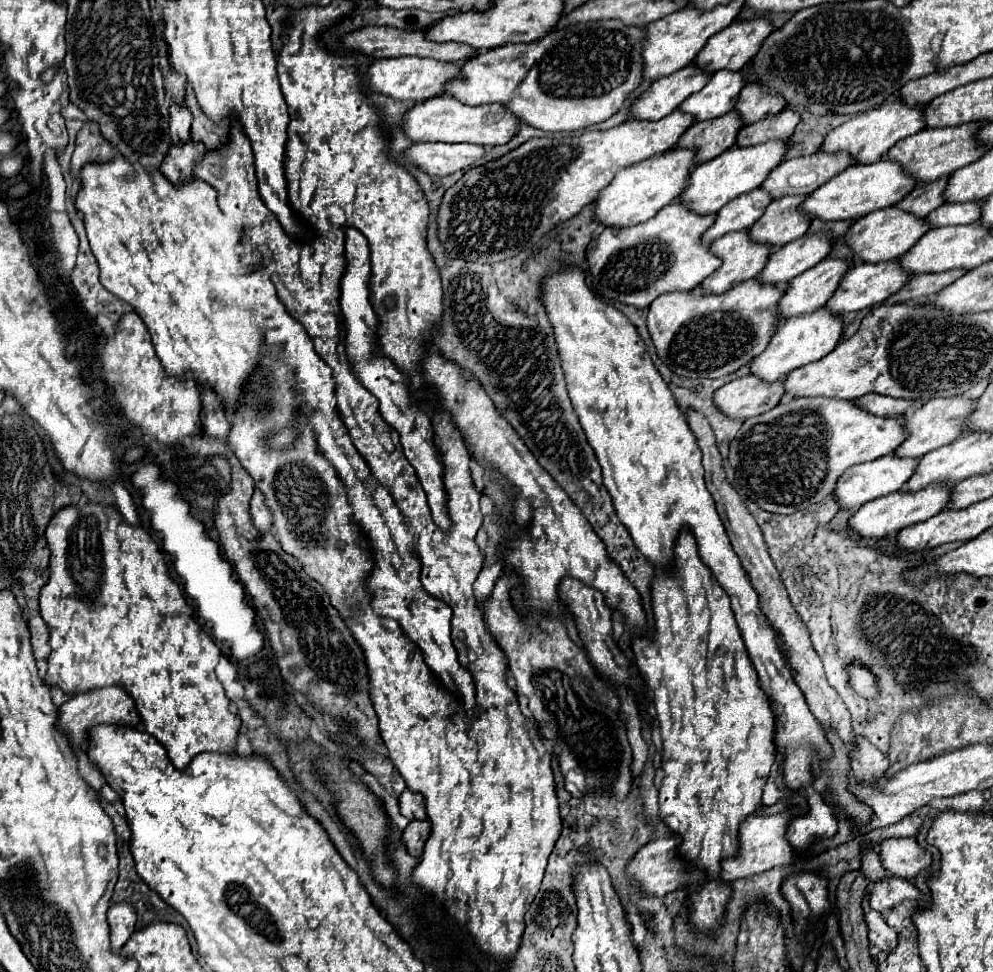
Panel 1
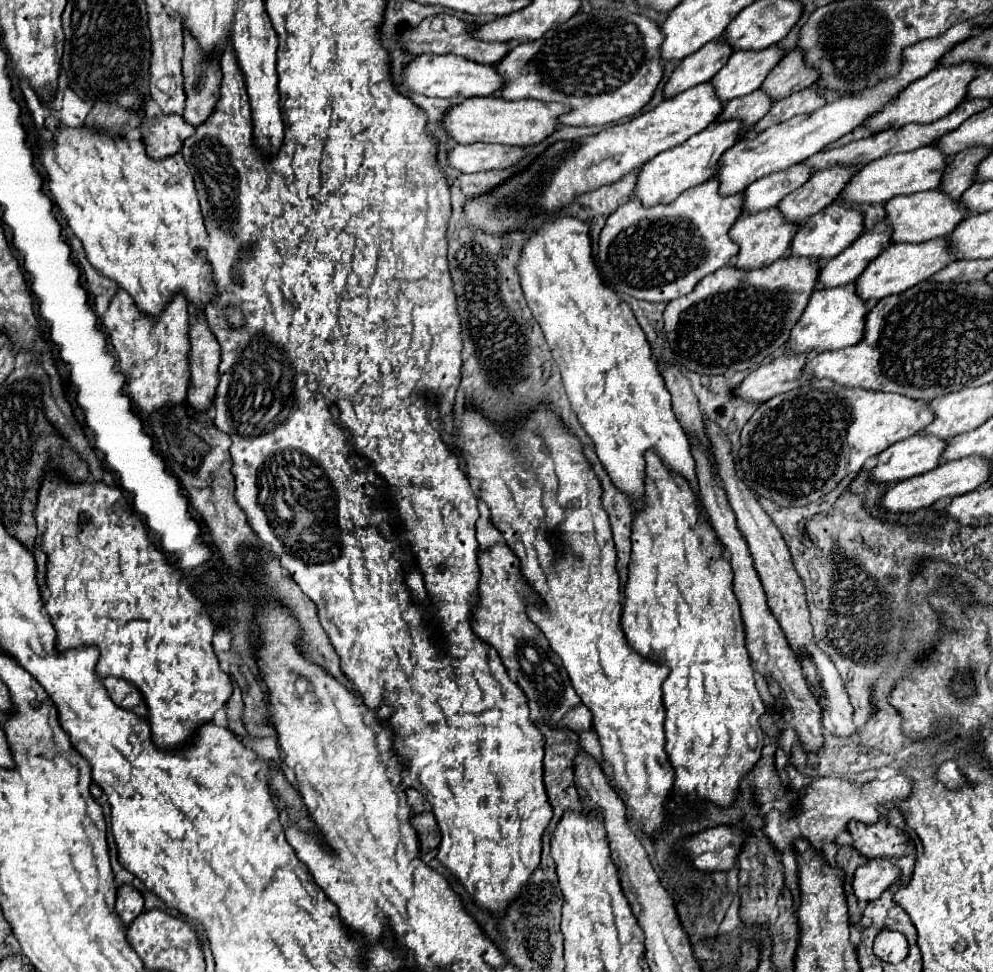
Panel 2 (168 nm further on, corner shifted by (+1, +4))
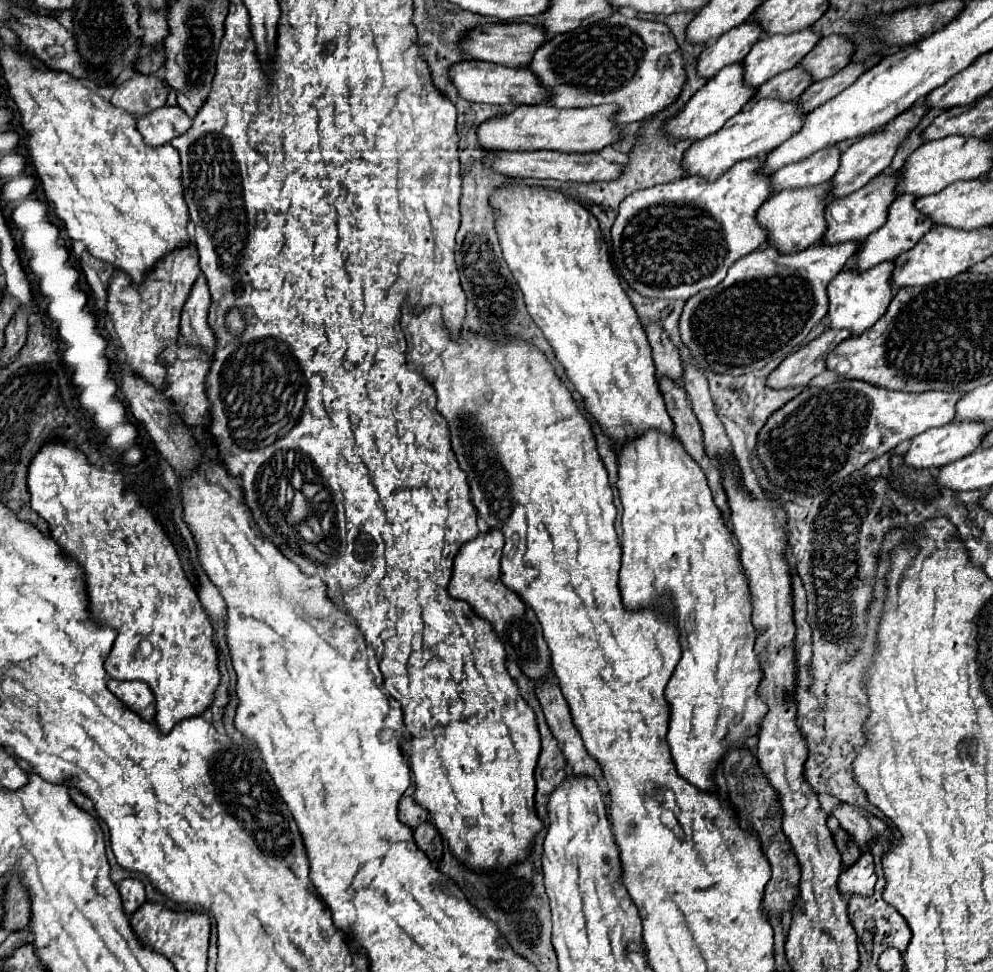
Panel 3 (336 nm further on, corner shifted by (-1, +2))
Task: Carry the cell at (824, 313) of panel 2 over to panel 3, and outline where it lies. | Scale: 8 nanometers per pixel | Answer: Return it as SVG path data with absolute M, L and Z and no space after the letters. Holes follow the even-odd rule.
M881 262L873 266L873 270L855 274L849 270L839 272L827 286L829 310L827 310L827 330L849 330L851 336L865 334L887 310L893 290L889 286L889 276L893 270L893 262Z

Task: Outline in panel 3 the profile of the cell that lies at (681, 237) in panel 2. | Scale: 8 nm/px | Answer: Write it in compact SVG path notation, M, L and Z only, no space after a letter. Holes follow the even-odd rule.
M753 158L749 162L737 162L737 166L733 166L731 170L727 170L719 180L715 182L703 182L701 178L679 178L675 182L669 184L657 184L653 188L645 188L645 190L637 190L633 192L629 198L625 198L619 206L619 214L615 218L615 224L611 228L611 258L613 258L613 266L619 272L619 276L629 284L629 288L633 288L635 292L639 292L641 296L647 298L681 298L687 300L691 296L695 296L697 292L705 290L705 288L713 288L717 286L725 274L727 268L739 260L741 256L751 254L753 250L757 250L761 244L765 244L765 230L761 230L761 226L757 226L755 222L755 212L761 206L761 202L765 202L769 198L769 176L759 174L759 166L761 160Z

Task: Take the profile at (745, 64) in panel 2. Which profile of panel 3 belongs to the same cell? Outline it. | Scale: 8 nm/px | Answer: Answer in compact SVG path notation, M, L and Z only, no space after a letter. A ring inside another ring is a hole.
M809 28L799 30L795 34L783 36L765 36L743 58L743 82L745 86L759 88L775 74L781 74L793 68L815 44L819 36Z

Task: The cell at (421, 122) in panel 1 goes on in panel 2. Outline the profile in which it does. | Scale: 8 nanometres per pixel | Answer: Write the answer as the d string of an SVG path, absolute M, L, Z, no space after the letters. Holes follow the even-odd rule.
M467 98L447 112L445 126L457 144L497 142L507 146L533 146L561 128L559 116L571 112L567 104L543 104L539 100L503 100L503 98Z

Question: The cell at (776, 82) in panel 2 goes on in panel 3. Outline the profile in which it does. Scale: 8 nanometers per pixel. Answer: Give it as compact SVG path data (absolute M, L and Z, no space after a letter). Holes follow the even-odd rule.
M827 36L817 42L817 46L799 62L799 66L811 76L813 82L831 78L841 68L851 62L853 42L845 36Z

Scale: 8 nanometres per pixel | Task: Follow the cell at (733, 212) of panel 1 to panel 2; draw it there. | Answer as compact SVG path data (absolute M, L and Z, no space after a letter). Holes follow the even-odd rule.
M795 164L787 170L773 172L769 176L763 176L761 180L753 182L745 190L745 214L761 212L771 206L777 206L779 200L783 200L789 192L803 186L815 170L807 164Z

